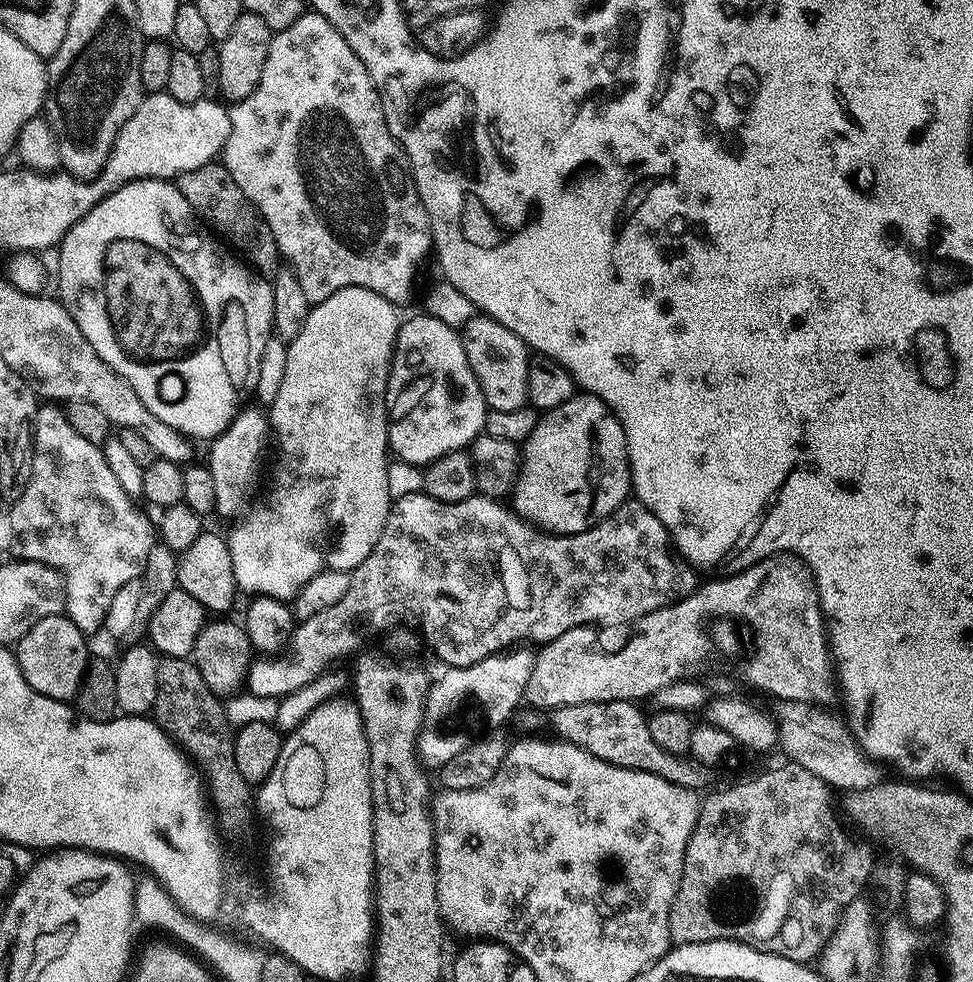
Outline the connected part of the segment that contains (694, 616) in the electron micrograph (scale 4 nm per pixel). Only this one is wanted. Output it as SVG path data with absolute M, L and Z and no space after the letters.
M779 555L768 556L742 572L712 578L716 580L690 593L681 604L672 602L646 614L642 621L644 632L621 644L596 641L592 633L595 631L588 628L566 630L566 634L548 641L535 653L532 669L524 683L523 703L536 710L551 710L578 702L640 702L643 696L655 695L659 688L681 679L680 667L684 660L696 660L703 654L704 632L700 623L704 615L707 612L720 614L725 608L751 609L755 600L761 599L759 586L761 575L765 574L776 575L777 607L763 615L764 644L756 664L752 665L752 686L770 692L776 700L827 705L832 692L834 696L834 661L830 655L824 613L820 611L816 581L806 579L799 559Z

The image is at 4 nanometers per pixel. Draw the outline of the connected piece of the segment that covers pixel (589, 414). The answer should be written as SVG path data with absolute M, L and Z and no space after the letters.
M575 394L557 408L539 417L528 440L522 445L520 469L511 487L511 507L521 520L558 536L585 532L629 499L632 492L632 471L628 465L626 434L615 416L600 399L591 394Z

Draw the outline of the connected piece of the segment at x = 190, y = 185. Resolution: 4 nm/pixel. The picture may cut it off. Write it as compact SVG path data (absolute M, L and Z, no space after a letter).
M213 162L198 166L198 170L186 170L181 176L175 177L174 183L197 217L217 237L227 241L259 275L269 282L281 275L282 257L278 250L278 242L274 242L274 234L270 234L270 226L266 226L250 198L242 194L238 182L234 182L230 170L226 170L223 163Z

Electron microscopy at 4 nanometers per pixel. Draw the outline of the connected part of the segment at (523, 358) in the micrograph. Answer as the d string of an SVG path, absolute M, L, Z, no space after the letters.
M472 314L462 327L462 339L470 370L478 378L484 402L491 410L518 410L528 399L527 376L530 367L530 349L506 326L483 314Z

